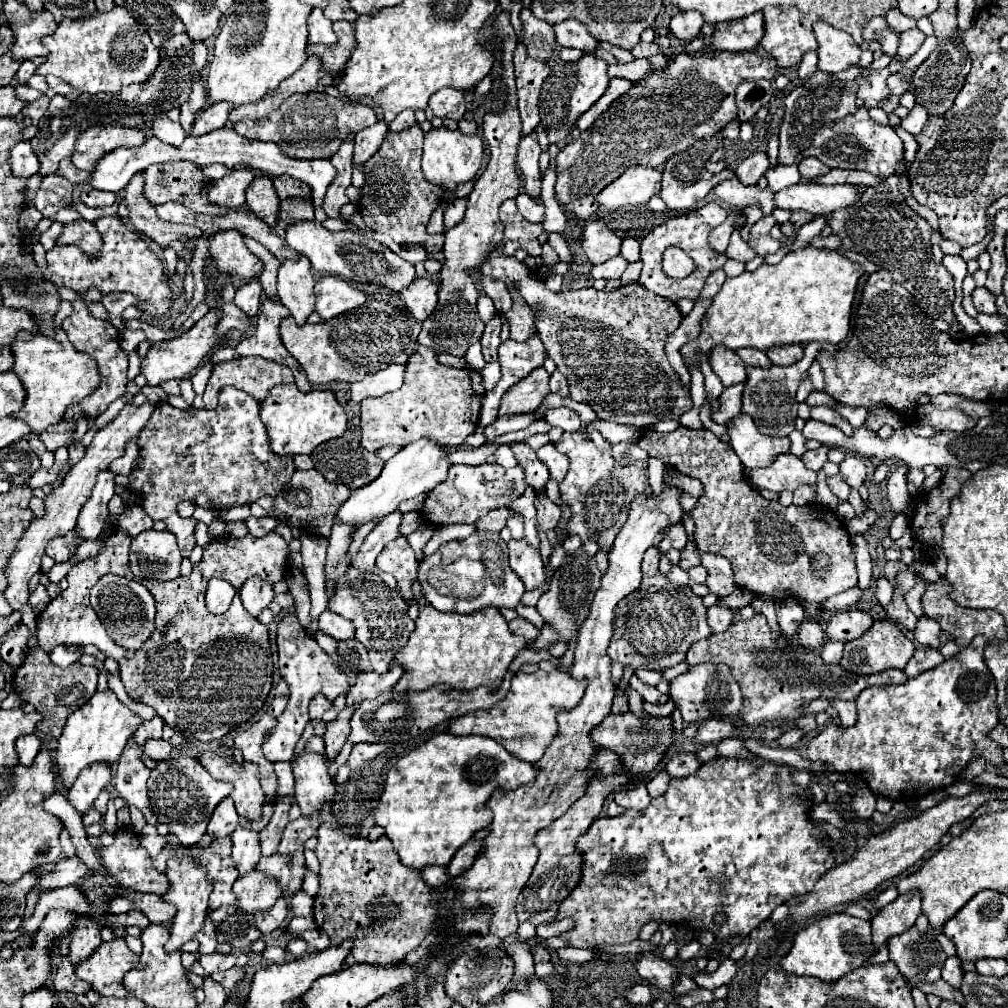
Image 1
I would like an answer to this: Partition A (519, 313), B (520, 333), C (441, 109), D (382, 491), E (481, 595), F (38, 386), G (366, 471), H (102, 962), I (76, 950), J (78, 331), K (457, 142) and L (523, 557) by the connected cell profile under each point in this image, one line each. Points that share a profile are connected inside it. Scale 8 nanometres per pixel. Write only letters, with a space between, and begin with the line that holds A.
A B
C
D
E
F
G
H
I
J
K
L

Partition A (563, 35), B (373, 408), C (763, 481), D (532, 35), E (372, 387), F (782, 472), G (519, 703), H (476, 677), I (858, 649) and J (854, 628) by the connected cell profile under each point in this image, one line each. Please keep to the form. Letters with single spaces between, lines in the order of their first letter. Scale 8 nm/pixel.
A
B
C F
D
E
G
H
I
J

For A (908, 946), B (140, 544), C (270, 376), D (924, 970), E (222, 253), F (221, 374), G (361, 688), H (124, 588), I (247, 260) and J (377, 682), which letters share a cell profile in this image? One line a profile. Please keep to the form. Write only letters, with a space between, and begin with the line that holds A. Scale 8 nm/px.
A D
B
C F
E I
G J
H

